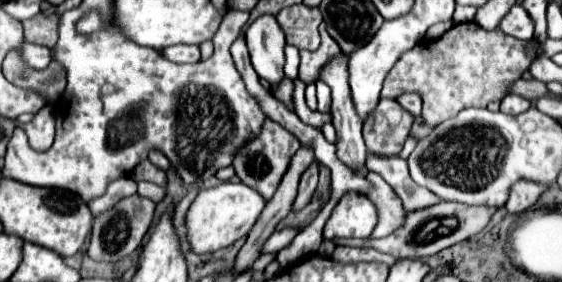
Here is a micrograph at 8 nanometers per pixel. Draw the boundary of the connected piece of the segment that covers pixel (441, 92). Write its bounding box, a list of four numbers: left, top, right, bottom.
[381,21,533,127]

